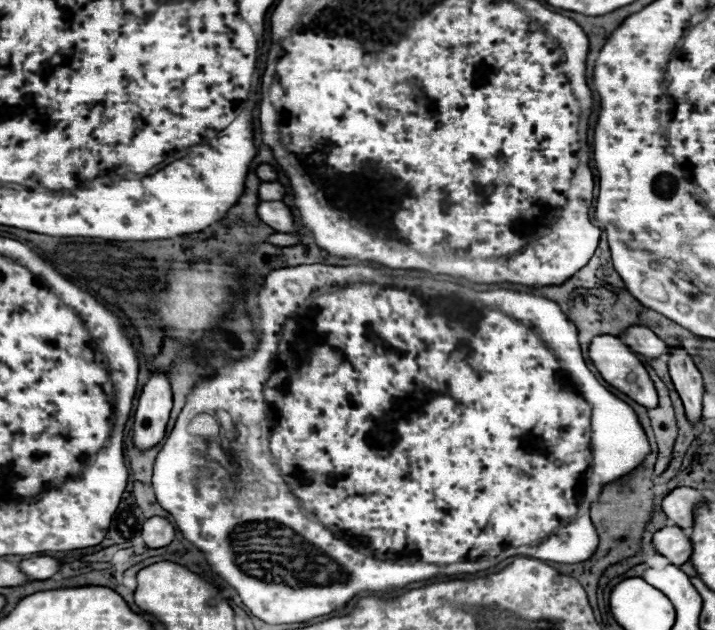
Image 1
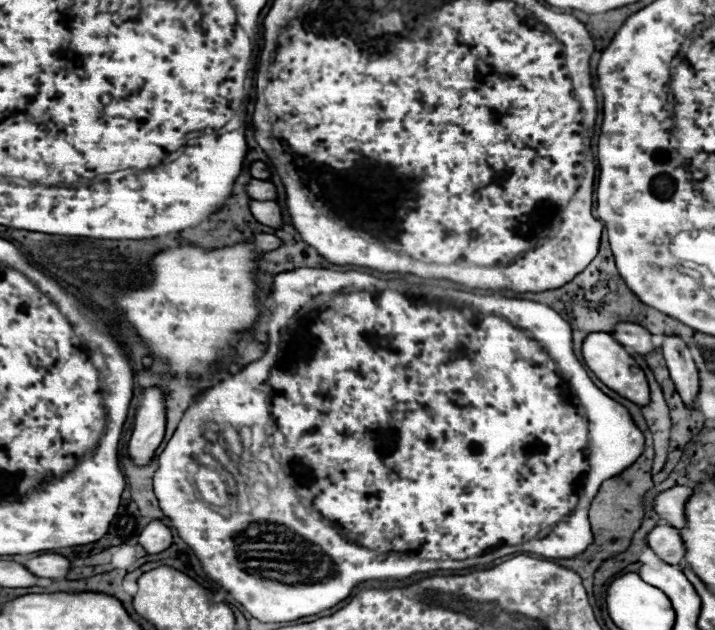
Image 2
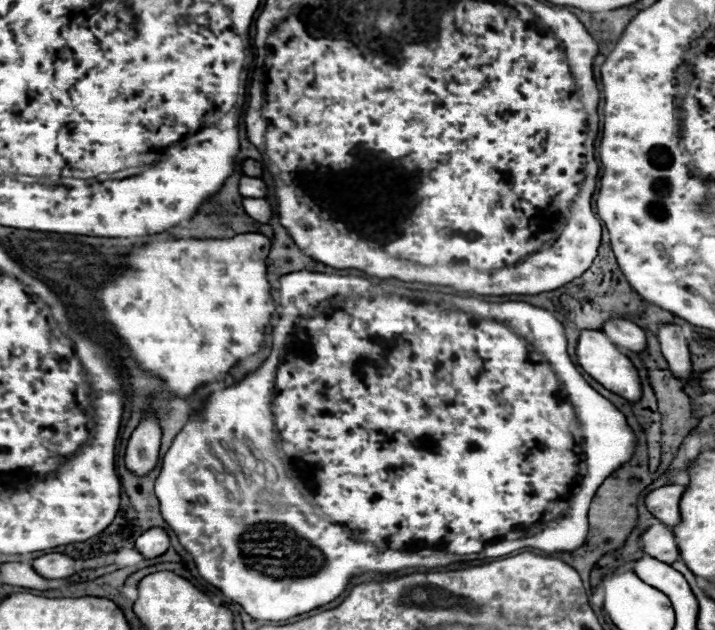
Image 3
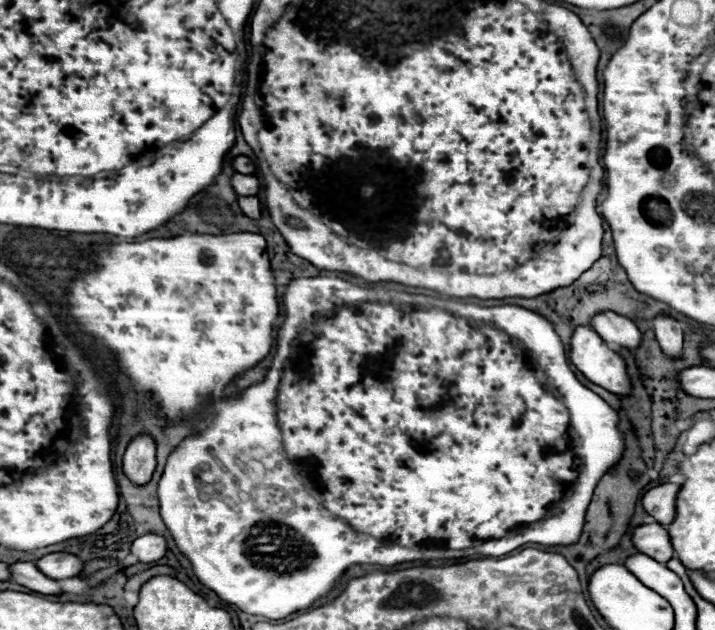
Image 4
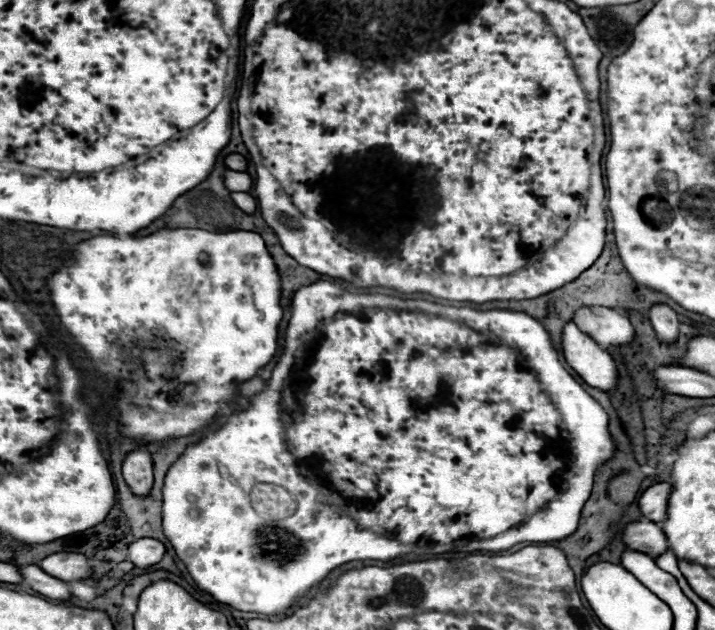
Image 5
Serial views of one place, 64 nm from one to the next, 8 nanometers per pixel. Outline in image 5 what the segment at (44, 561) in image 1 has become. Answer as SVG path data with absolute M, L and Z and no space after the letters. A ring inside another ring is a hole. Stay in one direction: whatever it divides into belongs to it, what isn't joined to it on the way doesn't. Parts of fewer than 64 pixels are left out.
M58 552L58 554L50 554L44 560L38 562L38 566L62 580L62 582L70 582L70 580L84 580L90 576L90 566L88 566L88 558L82 554L74 554L74 552Z

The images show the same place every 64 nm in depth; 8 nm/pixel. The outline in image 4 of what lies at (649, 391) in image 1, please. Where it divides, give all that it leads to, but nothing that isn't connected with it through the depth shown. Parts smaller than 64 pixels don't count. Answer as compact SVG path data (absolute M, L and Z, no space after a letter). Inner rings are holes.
M586 326L574 330L570 360L590 382L612 394L630 396L632 382L624 358L610 350L594 330Z

